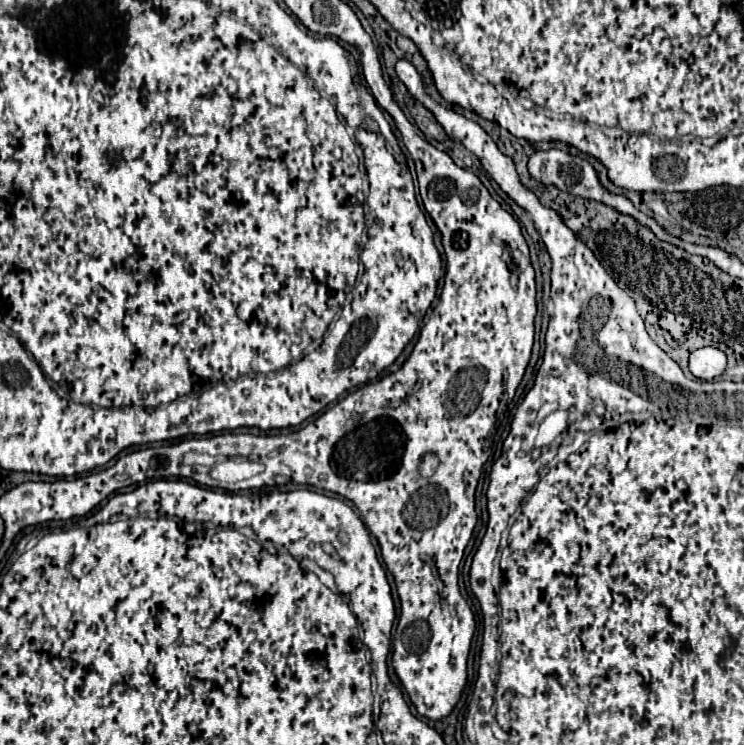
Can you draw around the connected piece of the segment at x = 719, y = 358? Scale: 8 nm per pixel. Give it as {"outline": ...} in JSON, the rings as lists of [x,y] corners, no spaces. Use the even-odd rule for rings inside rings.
{"outline":[[[700,347],[690,353],[690,373],[696,379],[712,381],[726,369],[726,355],[716,347]]]}

